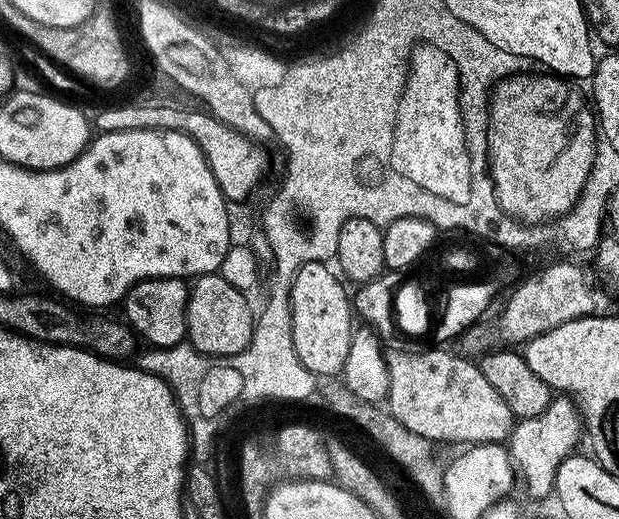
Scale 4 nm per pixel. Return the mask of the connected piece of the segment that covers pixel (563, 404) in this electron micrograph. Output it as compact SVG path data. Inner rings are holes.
M567 396L552 397L549 408L541 416L521 418L514 423L509 449L518 477L527 485L527 490L535 498L543 498L555 489L555 477L566 458L572 457L575 445L581 438L581 415L579 407Z

